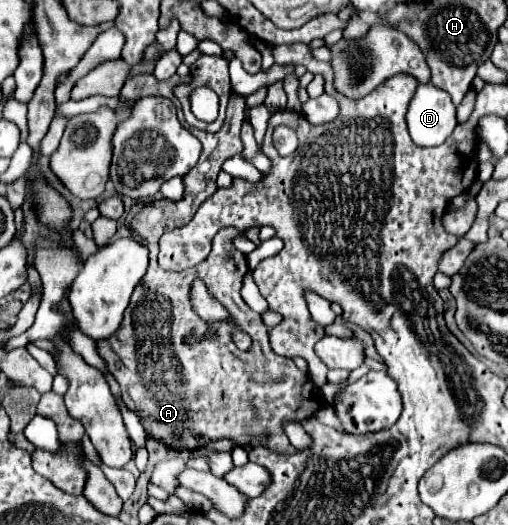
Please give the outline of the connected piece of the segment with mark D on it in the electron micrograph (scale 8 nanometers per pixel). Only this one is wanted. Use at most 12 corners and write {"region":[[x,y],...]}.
{"region":[[418,84],[406,124],[418,146],[440,146],[456,128],[448,92]]}

